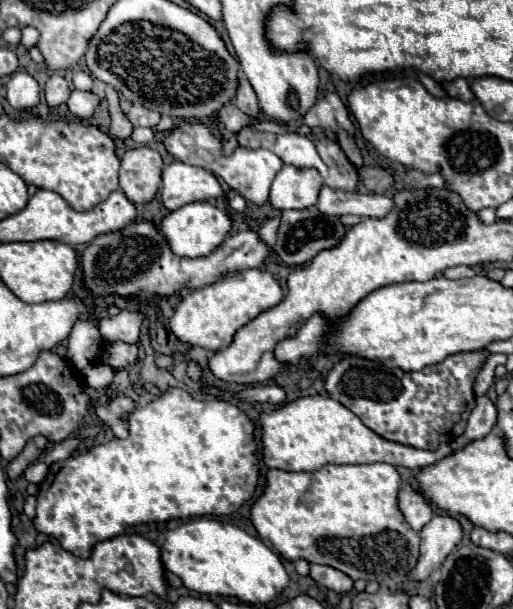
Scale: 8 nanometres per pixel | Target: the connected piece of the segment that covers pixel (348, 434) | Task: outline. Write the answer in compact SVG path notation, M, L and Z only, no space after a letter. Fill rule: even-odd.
M323 395L301 397L273 411L271 415L261 415L261 419L263 419L263 455L267 467L271 469L277 467L283 471L315 471L329 463L341 465L341 463L377 463L377 461L391 463L395 467L423 469L453 453L453 449L447 443L437 451L423 451L405 443L389 441L377 435L367 425L363 425L363 421L353 411L343 407L339 401Z

